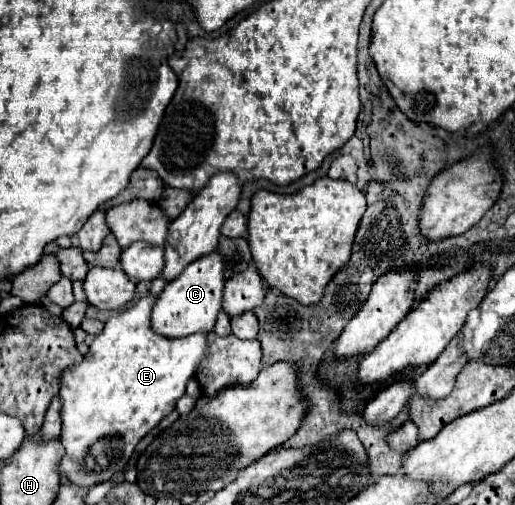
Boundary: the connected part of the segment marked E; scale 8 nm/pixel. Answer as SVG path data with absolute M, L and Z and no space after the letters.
M154 296L140 298L134 306L126 308L120 314L114 314L104 332L94 338L90 344L84 362L68 368L60 376L60 416L62 416L62 434L60 442L64 446L64 456L58 464L60 478L72 482L80 488L90 488L100 482L112 480L134 454L136 444L174 408L178 398L184 394L186 382L194 376L202 356L206 354L206 334L198 332L186 338L164 338L152 332L150 312L154 306Z

